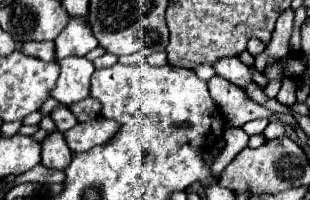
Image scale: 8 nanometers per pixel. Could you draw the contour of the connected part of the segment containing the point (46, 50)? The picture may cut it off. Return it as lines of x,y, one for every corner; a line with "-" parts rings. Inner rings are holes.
24,43
22,51
42,61
54,61
54,43

